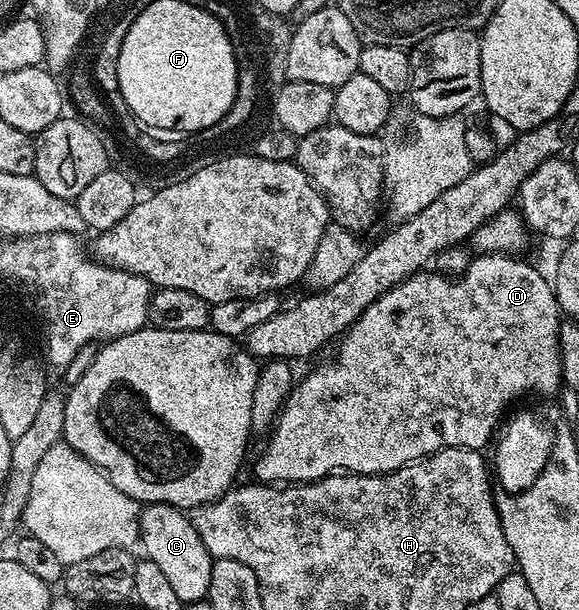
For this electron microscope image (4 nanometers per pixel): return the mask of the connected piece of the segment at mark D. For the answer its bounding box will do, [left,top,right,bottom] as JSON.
[254,254,563,484]

